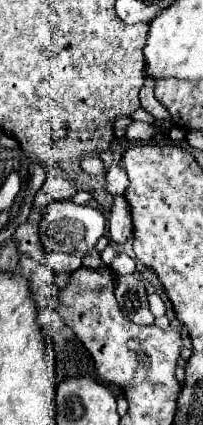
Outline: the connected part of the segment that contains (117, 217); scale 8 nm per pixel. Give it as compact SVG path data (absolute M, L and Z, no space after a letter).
M116 196L110 218L108 218L108 236L112 242L124 244L132 236L132 230L134 226L132 226L128 202L124 200L124 196Z

